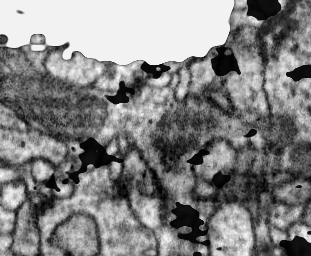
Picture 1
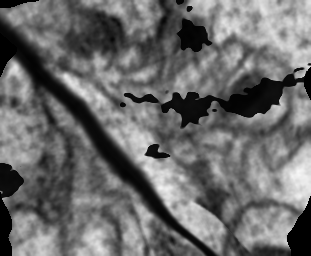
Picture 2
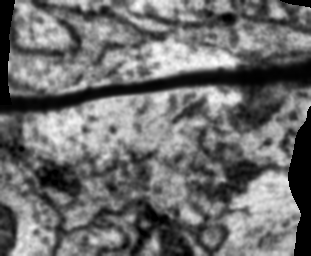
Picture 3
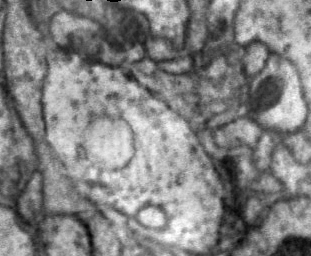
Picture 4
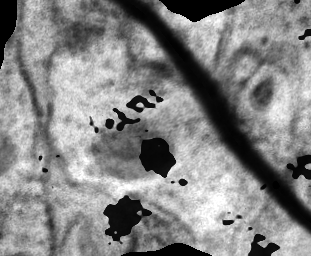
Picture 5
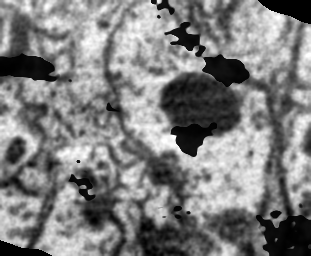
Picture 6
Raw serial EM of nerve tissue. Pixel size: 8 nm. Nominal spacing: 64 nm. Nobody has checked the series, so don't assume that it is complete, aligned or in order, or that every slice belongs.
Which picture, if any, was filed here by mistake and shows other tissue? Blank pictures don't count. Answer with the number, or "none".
1

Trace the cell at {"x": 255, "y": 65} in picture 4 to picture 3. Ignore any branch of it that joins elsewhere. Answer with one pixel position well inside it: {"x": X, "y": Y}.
{"x": 211, "y": 239}

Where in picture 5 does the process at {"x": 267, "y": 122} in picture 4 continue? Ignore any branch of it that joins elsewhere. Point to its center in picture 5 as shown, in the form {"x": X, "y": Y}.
{"x": 268, "y": 101}

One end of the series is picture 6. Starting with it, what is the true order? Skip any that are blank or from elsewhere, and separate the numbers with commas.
6, 5, 3, 2, 4

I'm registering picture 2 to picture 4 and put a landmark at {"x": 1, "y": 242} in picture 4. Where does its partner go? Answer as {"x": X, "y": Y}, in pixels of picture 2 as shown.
{"x": 22, "y": 245}

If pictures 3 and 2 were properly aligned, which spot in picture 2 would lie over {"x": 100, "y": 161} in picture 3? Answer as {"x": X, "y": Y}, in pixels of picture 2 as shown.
{"x": 182, "y": 176}

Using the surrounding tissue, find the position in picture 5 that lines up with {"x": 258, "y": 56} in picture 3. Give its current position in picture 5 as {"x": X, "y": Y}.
{"x": 58, "y": 33}

